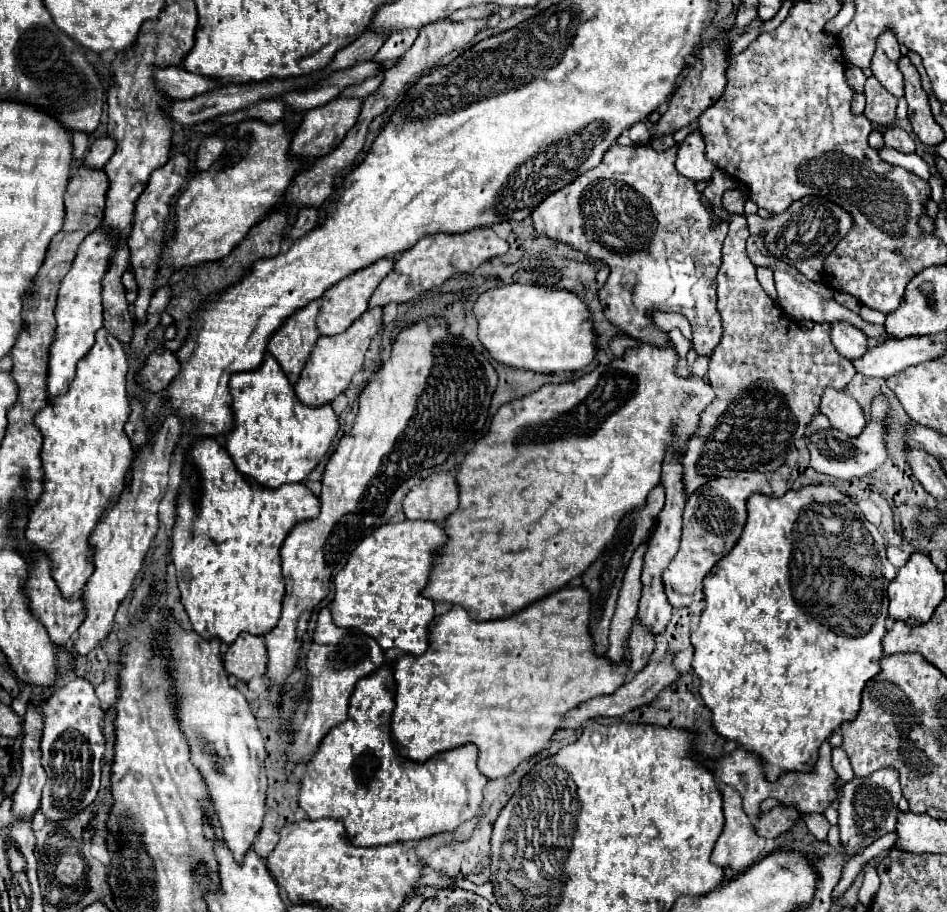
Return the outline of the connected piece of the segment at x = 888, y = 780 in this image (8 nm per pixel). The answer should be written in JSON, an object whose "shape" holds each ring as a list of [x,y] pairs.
{"shape":[[[890,767],[880,769],[870,777],[862,777],[860,781],[852,779],[840,789],[838,813],[840,817],[846,817],[846,823],[840,821],[840,843],[848,855],[862,853],[876,839],[896,829],[900,797],[902,797],[902,791],[898,783],[898,771]]]}

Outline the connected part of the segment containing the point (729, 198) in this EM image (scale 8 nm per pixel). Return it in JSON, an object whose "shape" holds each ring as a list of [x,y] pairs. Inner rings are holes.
{"shape":[[[728,189],[722,195],[722,207],[730,215],[744,215],[744,201],[746,199],[748,199],[748,195],[742,189]]]}

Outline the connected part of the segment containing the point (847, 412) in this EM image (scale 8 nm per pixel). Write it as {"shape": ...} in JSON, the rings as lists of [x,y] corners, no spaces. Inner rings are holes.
{"shape":[[[826,389],[820,401],[820,413],[826,415],[830,423],[848,437],[858,437],[866,427],[862,407],[846,391]]]}

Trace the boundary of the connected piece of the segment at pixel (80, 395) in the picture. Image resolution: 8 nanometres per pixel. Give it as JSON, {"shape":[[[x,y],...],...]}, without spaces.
{"shape":[[[104,327],[96,333],[96,343],[86,357],[78,363],[76,377],[64,395],[48,401],[48,405],[34,417],[34,425],[42,431],[44,443],[40,451],[44,469],[44,491],[28,511],[26,525],[26,551],[42,551],[48,555],[52,565],[54,581],[64,599],[76,597],[86,585],[86,575],[90,573],[90,547],[88,537],[96,529],[104,511],[112,501],[124,491],[124,475],[132,463],[132,447],[124,433],[124,423],[130,415],[130,403],[126,397],[126,373],[128,361],[122,343],[112,337]]]}

